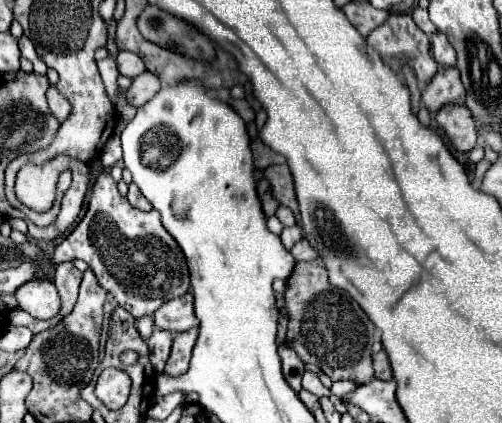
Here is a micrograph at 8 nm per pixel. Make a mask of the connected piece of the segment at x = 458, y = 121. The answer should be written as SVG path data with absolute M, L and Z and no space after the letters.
M464 104L442 106L436 114L438 126L446 132L450 144L460 152L470 152L476 146L476 124Z

